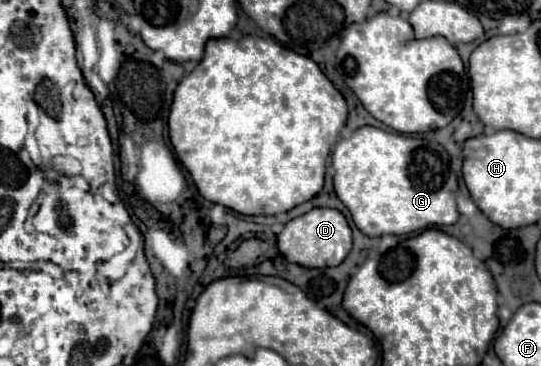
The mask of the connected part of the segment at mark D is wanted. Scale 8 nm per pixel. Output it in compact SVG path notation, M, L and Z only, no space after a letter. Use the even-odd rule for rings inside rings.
M311 209L309 213L285 225L277 237L277 245L289 263L303 267L335 267L341 265L341 261L351 251L351 227L345 215L337 209Z

